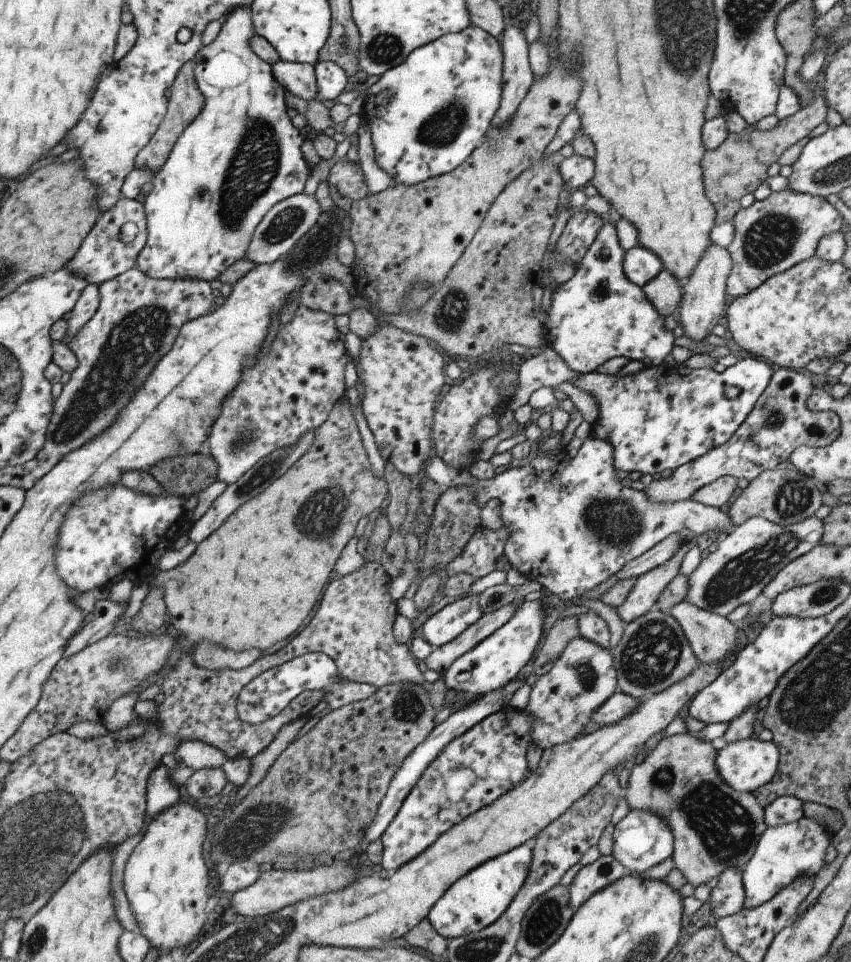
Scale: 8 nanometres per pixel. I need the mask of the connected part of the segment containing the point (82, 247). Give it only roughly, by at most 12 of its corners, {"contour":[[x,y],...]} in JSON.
{"contour":[[139,198],[103,211],[64,268],[96,287],[135,266]]}

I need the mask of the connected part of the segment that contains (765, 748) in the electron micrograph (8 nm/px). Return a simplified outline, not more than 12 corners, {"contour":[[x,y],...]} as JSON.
{"contour":[[746,739],[715,750],[716,773],[750,793],[777,774],[772,741]]}

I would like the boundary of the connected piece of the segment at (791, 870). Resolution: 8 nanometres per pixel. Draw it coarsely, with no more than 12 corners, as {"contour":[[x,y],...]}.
{"contour":[[804,816],[766,827],[742,865],[743,909],[813,879],[831,844]]}

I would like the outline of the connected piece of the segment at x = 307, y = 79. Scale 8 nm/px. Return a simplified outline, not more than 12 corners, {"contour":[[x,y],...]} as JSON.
{"contour":[[278,60],[270,67],[286,91],[319,100],[314,65]]}

